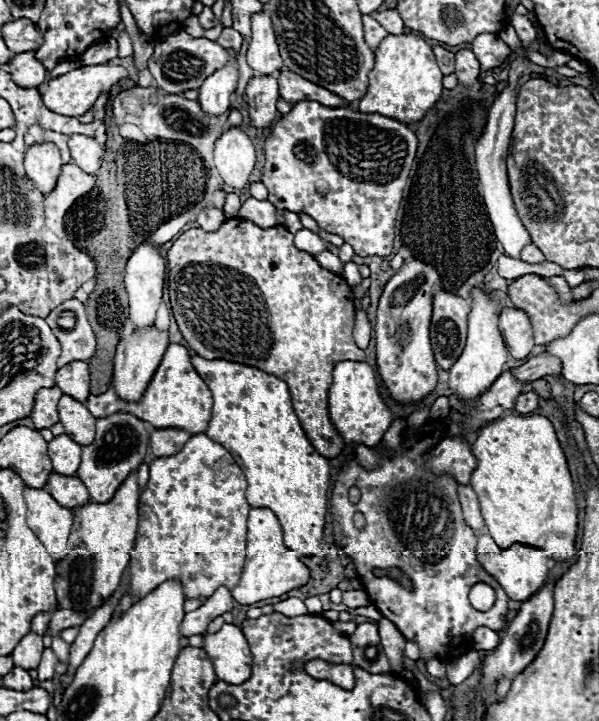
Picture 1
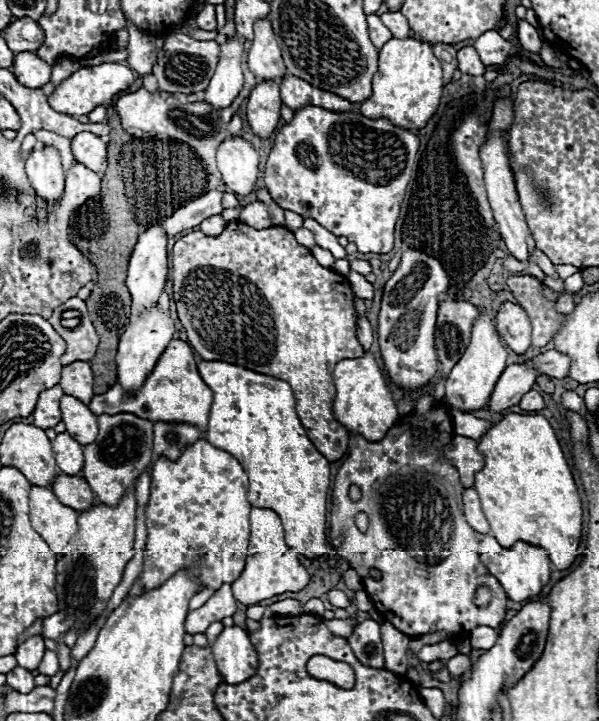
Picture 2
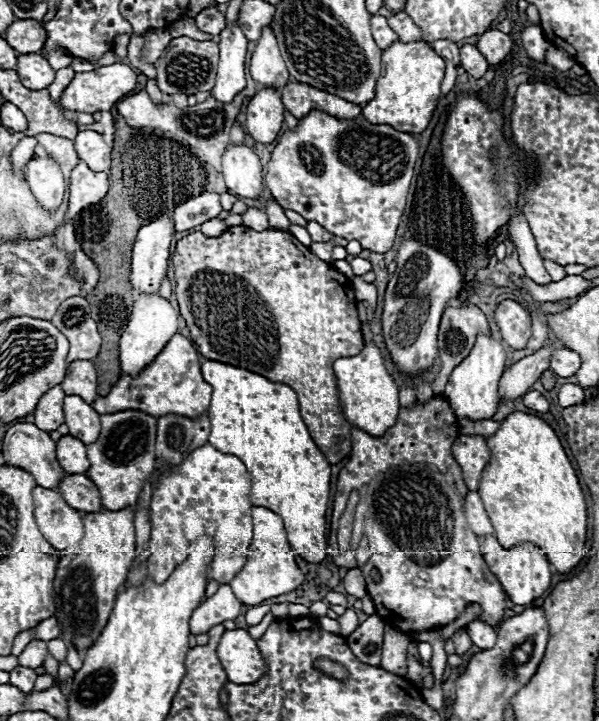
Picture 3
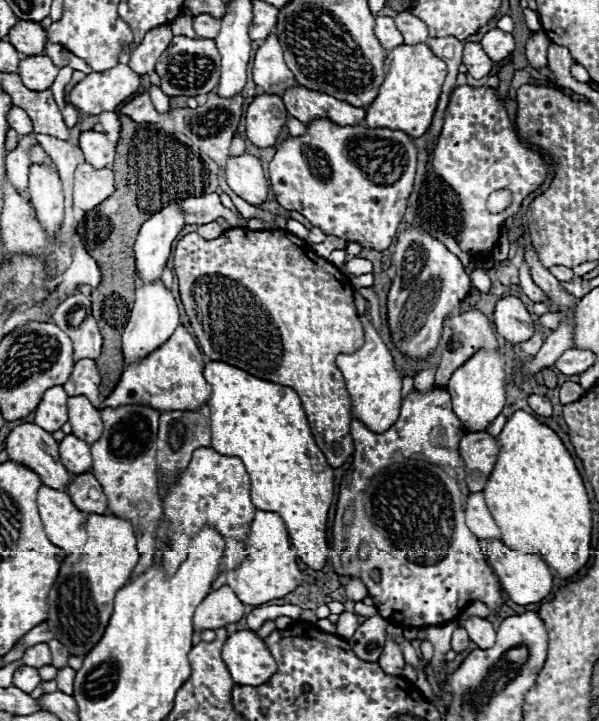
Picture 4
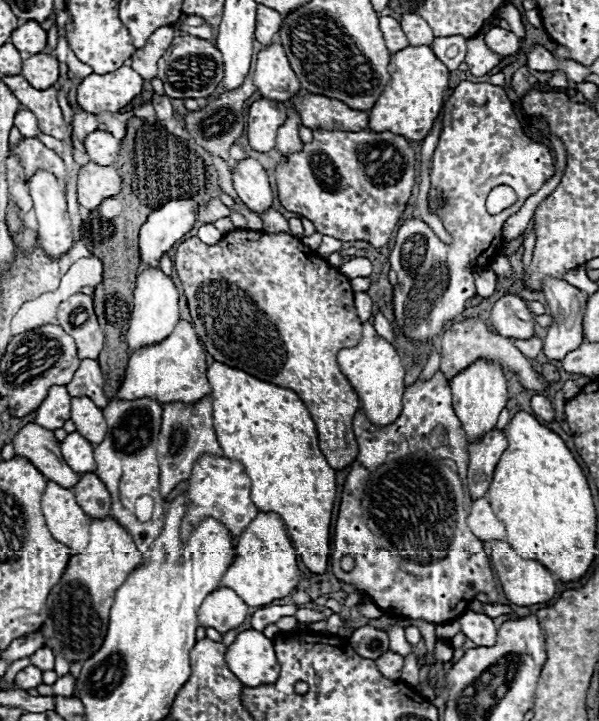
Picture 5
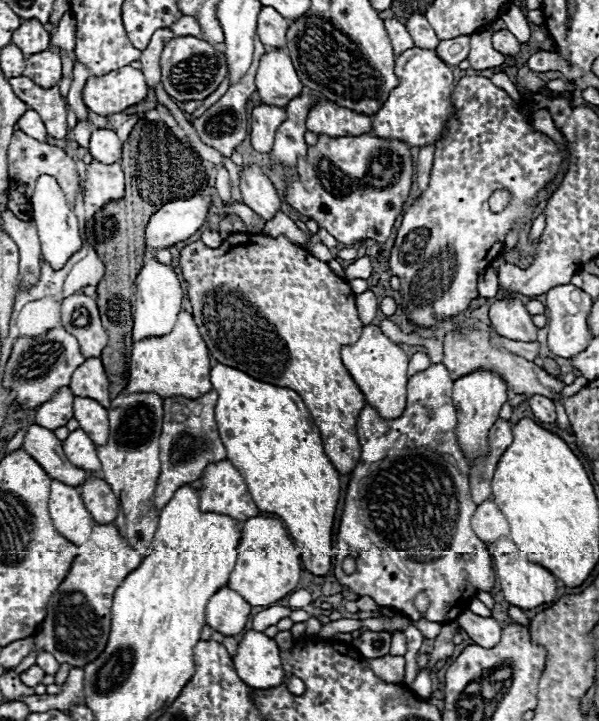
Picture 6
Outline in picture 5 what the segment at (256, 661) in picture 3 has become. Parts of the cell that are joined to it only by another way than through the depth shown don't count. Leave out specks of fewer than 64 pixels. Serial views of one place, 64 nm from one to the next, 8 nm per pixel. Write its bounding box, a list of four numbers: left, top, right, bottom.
[226,630,280,688]

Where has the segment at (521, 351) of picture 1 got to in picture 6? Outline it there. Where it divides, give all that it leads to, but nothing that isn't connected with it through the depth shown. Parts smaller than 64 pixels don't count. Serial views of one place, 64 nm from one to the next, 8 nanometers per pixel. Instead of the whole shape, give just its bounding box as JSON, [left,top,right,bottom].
[490,300,536,342]

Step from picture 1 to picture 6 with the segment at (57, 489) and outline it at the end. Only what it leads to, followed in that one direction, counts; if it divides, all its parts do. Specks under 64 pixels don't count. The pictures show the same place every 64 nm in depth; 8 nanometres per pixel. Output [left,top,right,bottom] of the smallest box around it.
[78,478,118,524]

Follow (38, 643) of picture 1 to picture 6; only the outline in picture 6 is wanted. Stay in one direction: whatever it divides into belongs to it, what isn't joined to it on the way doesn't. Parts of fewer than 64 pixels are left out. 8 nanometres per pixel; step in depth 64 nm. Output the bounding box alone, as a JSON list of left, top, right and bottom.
[36,652,60,676]

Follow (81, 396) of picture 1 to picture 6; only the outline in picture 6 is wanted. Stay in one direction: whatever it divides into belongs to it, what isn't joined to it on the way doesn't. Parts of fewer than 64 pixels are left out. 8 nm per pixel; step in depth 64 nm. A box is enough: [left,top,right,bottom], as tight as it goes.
[70,358,110,408]

